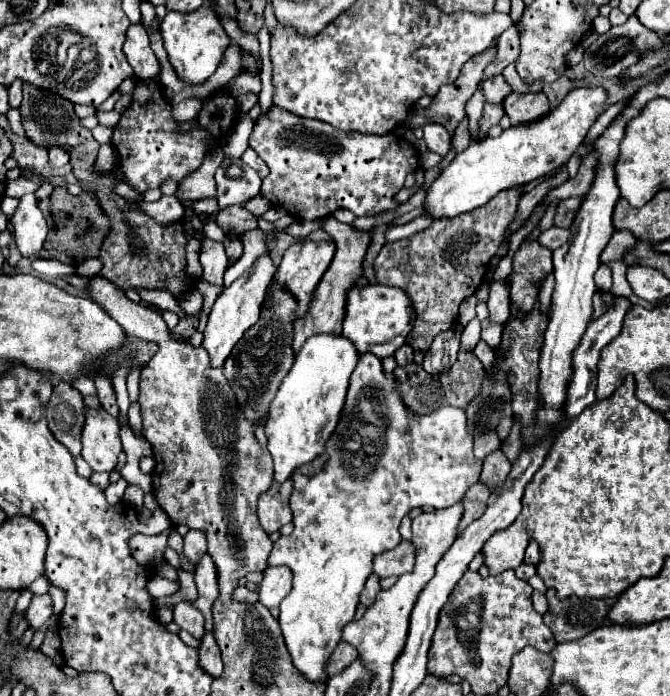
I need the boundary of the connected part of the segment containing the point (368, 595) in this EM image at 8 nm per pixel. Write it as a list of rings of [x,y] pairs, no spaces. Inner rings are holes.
[[[372,574],[368,580],[366,580],[366,588],[362,590],[362,594],[360,594],[360,602],[368,608],[368,606],[372,606],[374,604],[374,598],[378,596],[378,592],[380,592],[380,584],[378,584],[378,576],[376,574]]]

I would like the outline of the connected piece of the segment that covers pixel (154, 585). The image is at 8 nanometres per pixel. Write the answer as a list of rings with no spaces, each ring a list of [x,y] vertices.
[[[156,574],[156,576],[152,576],[152,578],[148,580],[148,592],[150,592],[154,598],[170,596],[170,594],[174,594],[178,588],[180,588],[180,584],[170,582],[170,580],[166,580],[166,578],[158,576],[158,574]]]

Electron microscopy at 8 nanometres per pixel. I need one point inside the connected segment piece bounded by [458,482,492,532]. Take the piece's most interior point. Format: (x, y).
(475, 500)

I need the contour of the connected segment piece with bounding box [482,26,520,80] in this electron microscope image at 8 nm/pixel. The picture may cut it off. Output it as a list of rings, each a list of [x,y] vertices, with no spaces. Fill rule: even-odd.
[[[514,26],[510,30],[502,32],[502,36],[498,38],[498,48],[500,48],[498,56],[496,56],[496,60],[492,64],[488,64],[488,68],[484,70],[484,78],[482,80],[500,74],[508,64],[512,64],[518,58],[518,54],[520,54],[520,40],[518,40],[518,32],[516,32]]]

